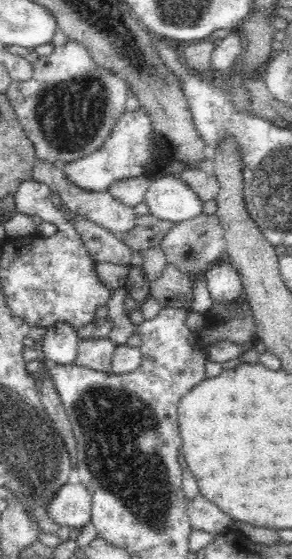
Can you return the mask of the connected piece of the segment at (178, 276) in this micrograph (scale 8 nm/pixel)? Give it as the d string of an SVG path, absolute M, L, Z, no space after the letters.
M167 264L161 277L150 283L150 295L161 308L191 311L193 277L184 274L176 265Z

